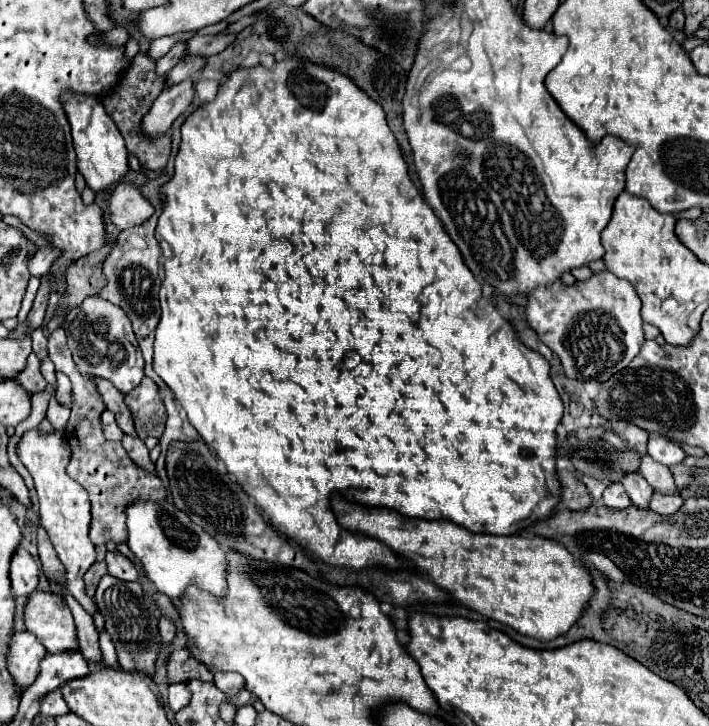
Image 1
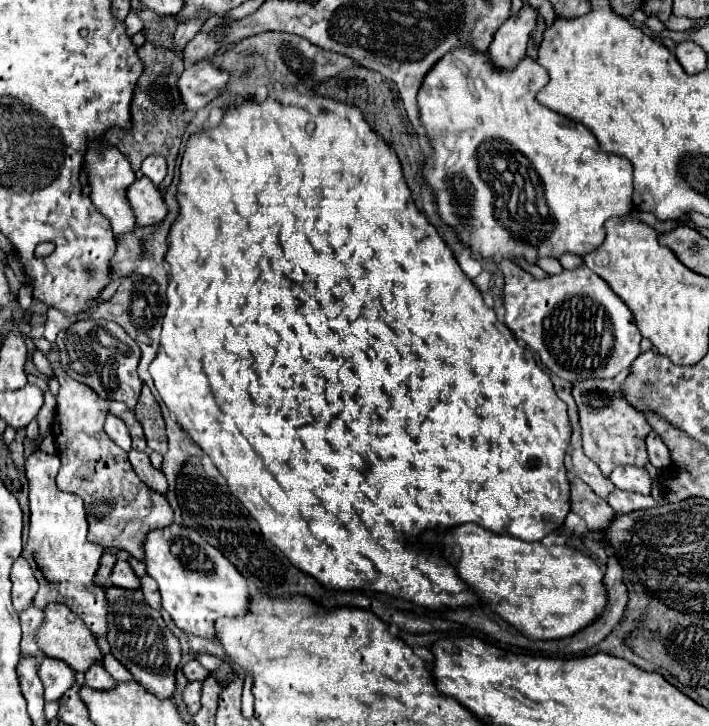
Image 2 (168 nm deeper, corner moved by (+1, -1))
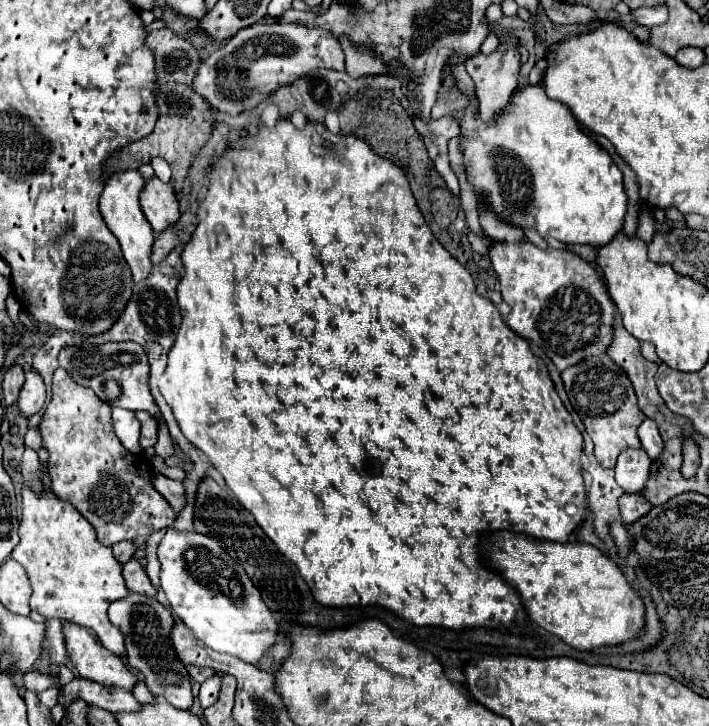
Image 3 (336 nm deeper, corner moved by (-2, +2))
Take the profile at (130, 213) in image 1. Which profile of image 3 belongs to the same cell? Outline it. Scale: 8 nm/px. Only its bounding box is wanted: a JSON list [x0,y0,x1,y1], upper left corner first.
[139,177,179,233]

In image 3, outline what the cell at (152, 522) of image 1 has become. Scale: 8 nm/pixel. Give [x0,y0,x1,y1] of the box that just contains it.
[159,527,277,665]

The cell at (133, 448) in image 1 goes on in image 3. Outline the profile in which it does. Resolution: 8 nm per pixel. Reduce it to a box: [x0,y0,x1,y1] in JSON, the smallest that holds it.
[151,473,185,513]

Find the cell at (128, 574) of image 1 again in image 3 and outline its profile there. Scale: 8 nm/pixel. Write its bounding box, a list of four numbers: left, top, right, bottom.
[123,559,155,597]

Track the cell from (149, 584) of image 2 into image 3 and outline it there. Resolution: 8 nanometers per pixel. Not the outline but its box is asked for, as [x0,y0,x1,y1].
[41,367,175,545]

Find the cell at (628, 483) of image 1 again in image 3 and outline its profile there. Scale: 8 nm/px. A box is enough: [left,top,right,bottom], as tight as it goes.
[615,449,651,493]

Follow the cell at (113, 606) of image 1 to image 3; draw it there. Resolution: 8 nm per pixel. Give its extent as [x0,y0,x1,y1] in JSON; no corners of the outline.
[109,593,193,709]

